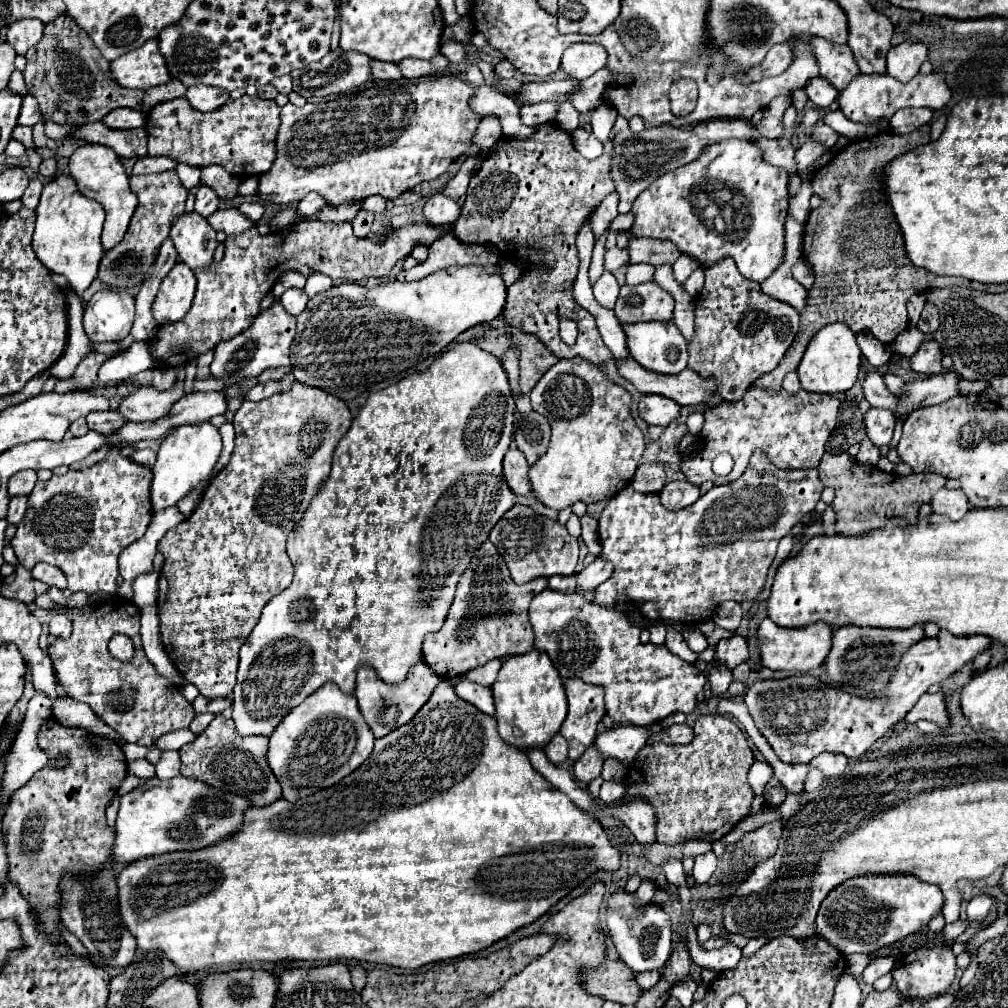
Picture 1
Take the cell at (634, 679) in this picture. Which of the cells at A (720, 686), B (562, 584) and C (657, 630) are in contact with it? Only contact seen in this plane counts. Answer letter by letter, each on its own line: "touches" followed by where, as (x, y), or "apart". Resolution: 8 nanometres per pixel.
A: touches (707, 678)
B: touches (562, 591)
C: touches (655, 643)

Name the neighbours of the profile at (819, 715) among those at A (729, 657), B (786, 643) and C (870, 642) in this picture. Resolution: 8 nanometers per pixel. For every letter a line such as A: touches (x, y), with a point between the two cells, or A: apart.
A: apart
B: touches (799, 672)
C: touches (889, 676)

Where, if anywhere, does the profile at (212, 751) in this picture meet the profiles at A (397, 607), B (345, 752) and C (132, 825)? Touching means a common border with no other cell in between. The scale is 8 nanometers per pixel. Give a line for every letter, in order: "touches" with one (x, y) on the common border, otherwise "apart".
A: touches (243, 734)
B: touches (271, 768)
C: touches (218, 788)

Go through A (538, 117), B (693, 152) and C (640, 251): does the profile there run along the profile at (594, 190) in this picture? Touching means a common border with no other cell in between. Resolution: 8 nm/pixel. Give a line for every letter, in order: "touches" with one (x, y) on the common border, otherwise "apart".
A: touches (545, 122)
B: touches (610, 172)
C: apart

